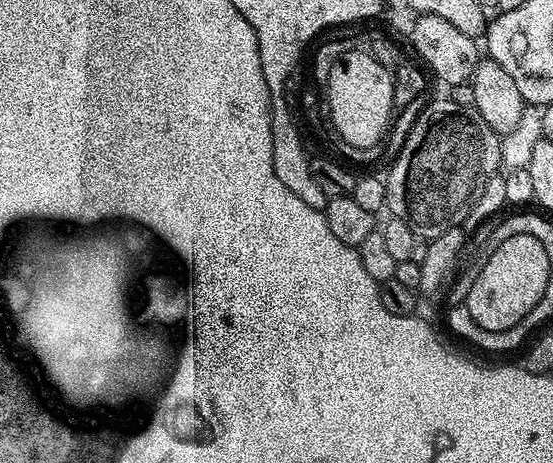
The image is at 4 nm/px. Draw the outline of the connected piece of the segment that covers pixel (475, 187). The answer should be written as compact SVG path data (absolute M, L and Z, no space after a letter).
M443 97L428 104L419 113L414 128L407 133L390 167L390 175L385 176L386 207L393 218L403 219L415 235L427 241L435 239L440 237L440 233L448 233L448 229L465 224L468 213L472 213L472 205L476 205L480 193L484 193L484 185L499 174L501 163L502 140L486 124L484 117L480 117L473 107L461 107L453 99Z

